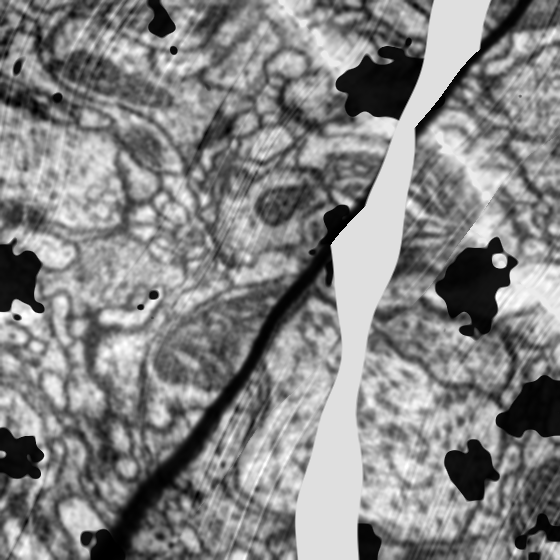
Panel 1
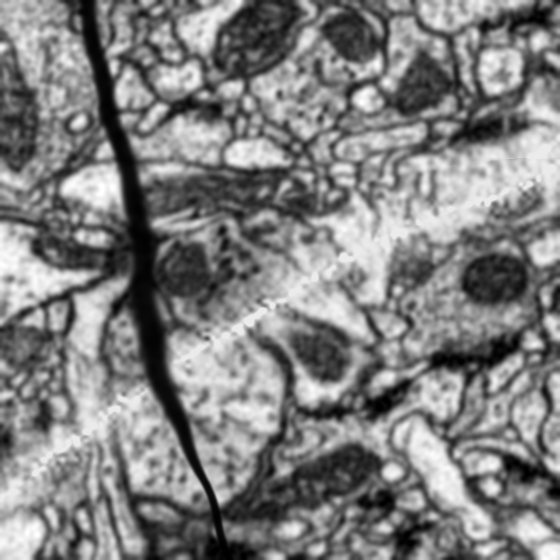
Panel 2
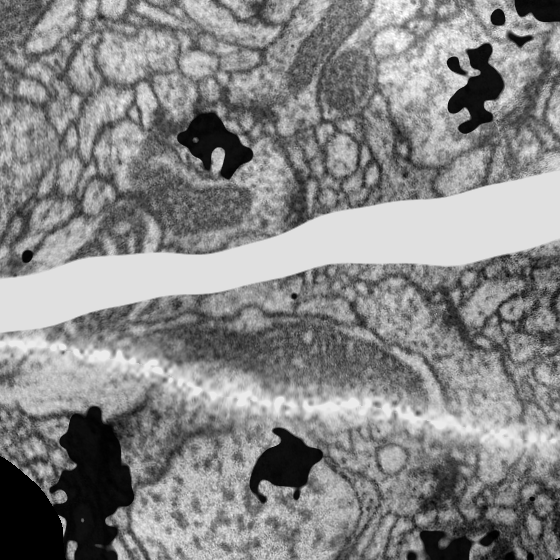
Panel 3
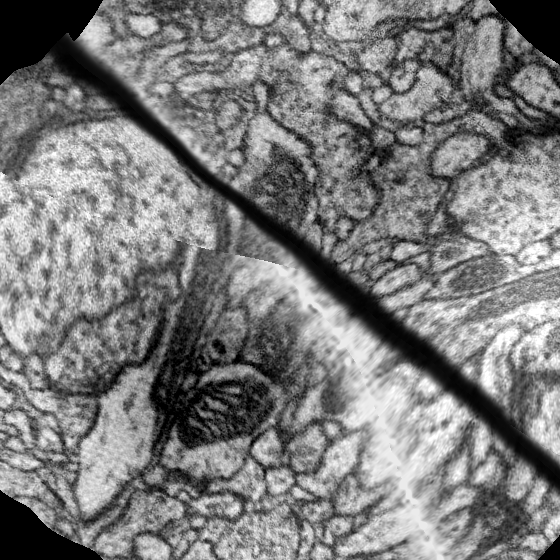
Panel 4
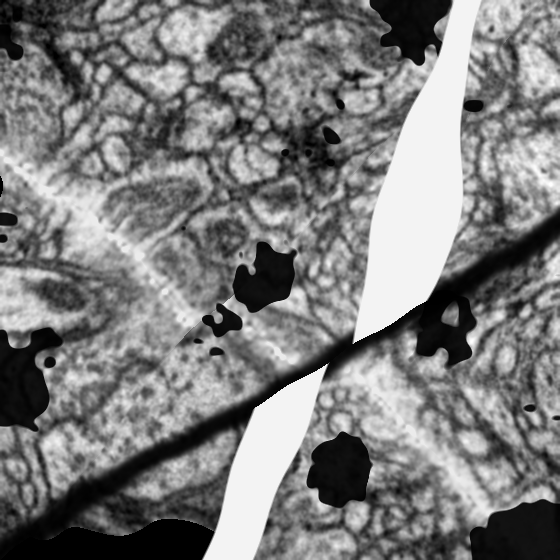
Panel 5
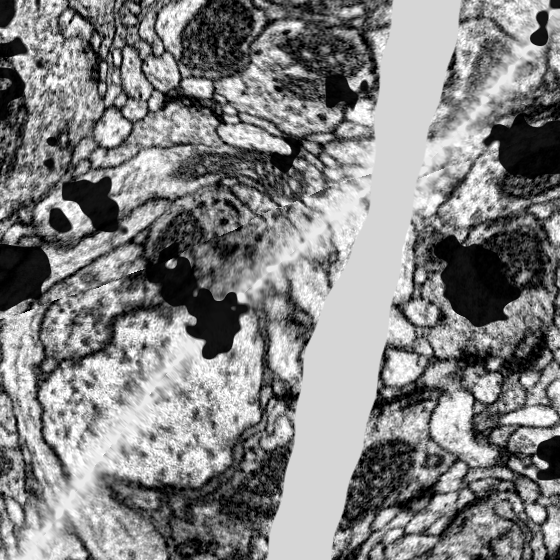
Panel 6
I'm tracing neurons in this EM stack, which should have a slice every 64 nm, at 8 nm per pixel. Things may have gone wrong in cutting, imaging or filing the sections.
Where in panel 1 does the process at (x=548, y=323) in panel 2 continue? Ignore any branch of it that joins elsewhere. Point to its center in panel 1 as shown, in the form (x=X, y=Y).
(x=6, y=336)

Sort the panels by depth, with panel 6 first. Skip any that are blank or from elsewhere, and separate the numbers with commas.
6, 2, 5, 1, 4, 3

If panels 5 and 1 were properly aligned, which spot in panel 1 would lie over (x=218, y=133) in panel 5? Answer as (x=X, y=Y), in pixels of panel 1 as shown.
(x=298, y=111)

